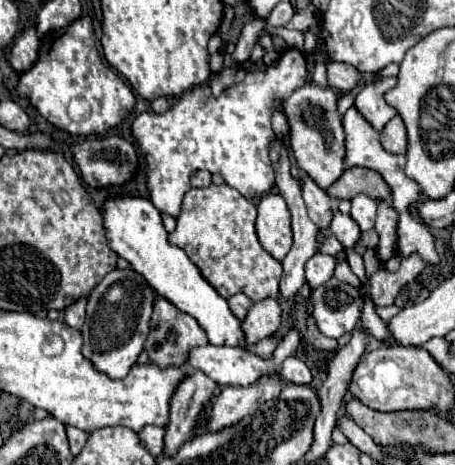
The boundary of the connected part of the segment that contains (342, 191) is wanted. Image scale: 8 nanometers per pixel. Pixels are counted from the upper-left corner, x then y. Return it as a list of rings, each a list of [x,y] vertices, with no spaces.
[[[363,167],[345,169],[343,175],[327,189],[327,195],[335,199],[353,199],[359,193],[379,201],[391,201],[391,191],[383,177],[377,171]]]

